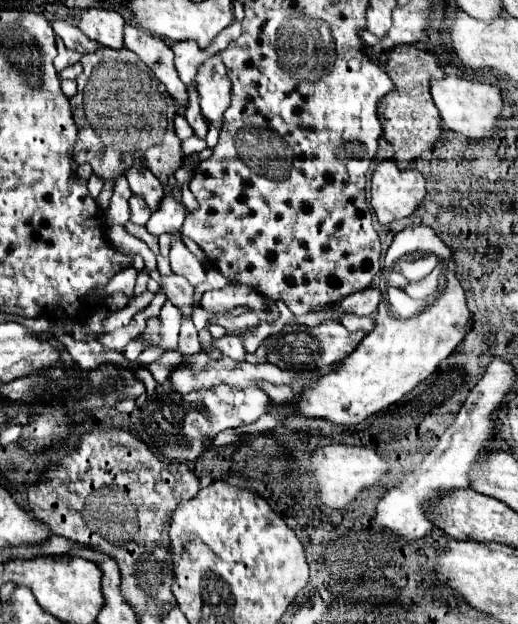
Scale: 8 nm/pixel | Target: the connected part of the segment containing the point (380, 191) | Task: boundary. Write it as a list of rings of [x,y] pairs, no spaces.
[[[393,160],[377,164],[371,178],[371,208],[381,224],[411,216],[425,198],[425,178],[419,170],[399,170]]]

